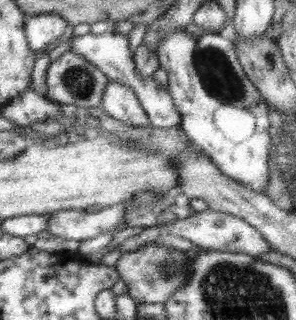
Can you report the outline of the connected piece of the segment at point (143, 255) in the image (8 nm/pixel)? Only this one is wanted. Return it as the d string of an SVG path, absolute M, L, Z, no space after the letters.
M150 243L138 251L123 253L115 268L121 280L128 285L128 294L135 303L166 303L191 278L189 260L195 260L195 252L180 252L176 248Z

